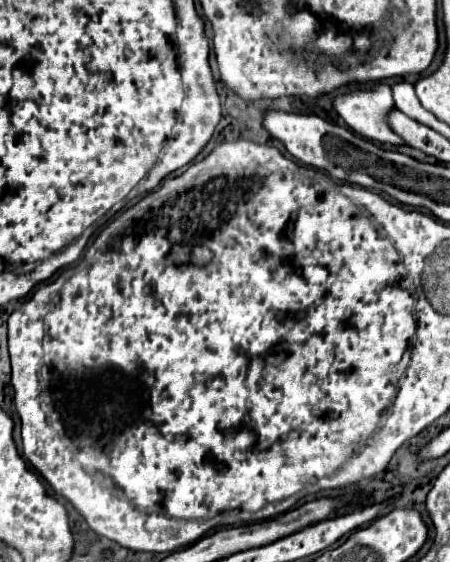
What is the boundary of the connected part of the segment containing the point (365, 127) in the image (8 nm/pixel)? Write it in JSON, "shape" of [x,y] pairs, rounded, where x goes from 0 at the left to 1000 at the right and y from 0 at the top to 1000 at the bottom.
{"shape":[[[856,146],[829,149],[829,157],[767,164],[740,174],[740,192],[793,238],[864,256],[896,256],[896,249],[873,238],[860,224],[860,199],[873,196],[869,157]]]}

